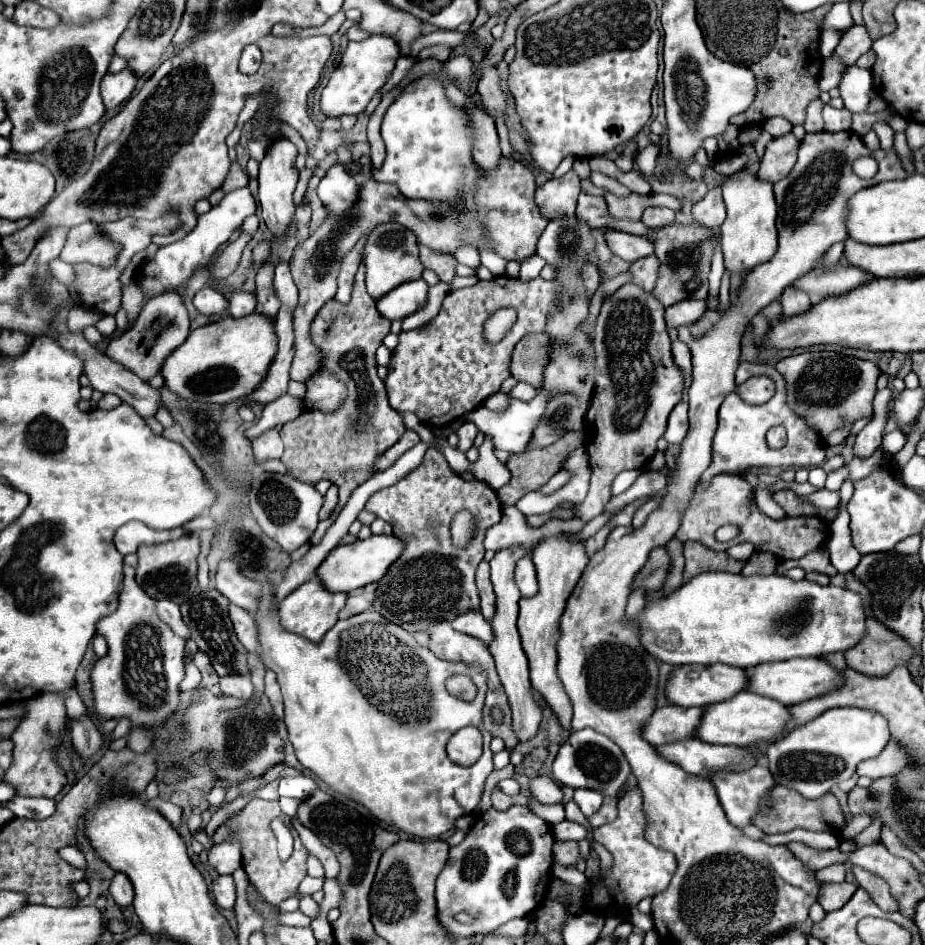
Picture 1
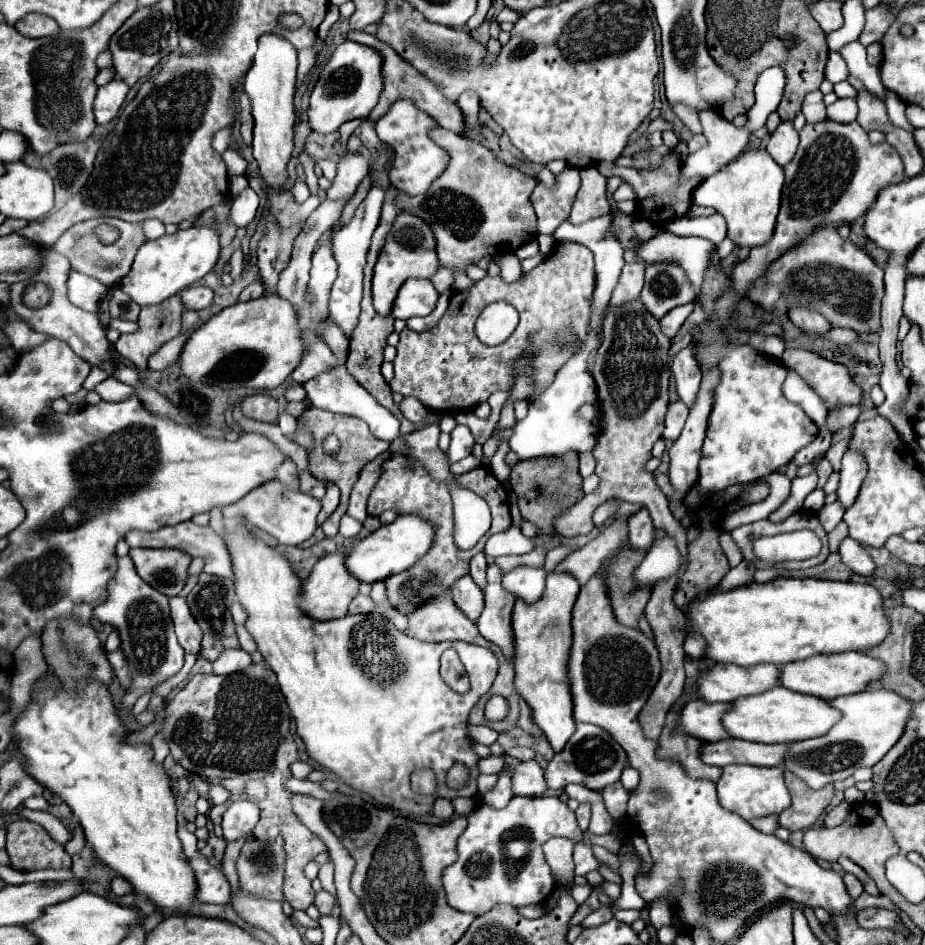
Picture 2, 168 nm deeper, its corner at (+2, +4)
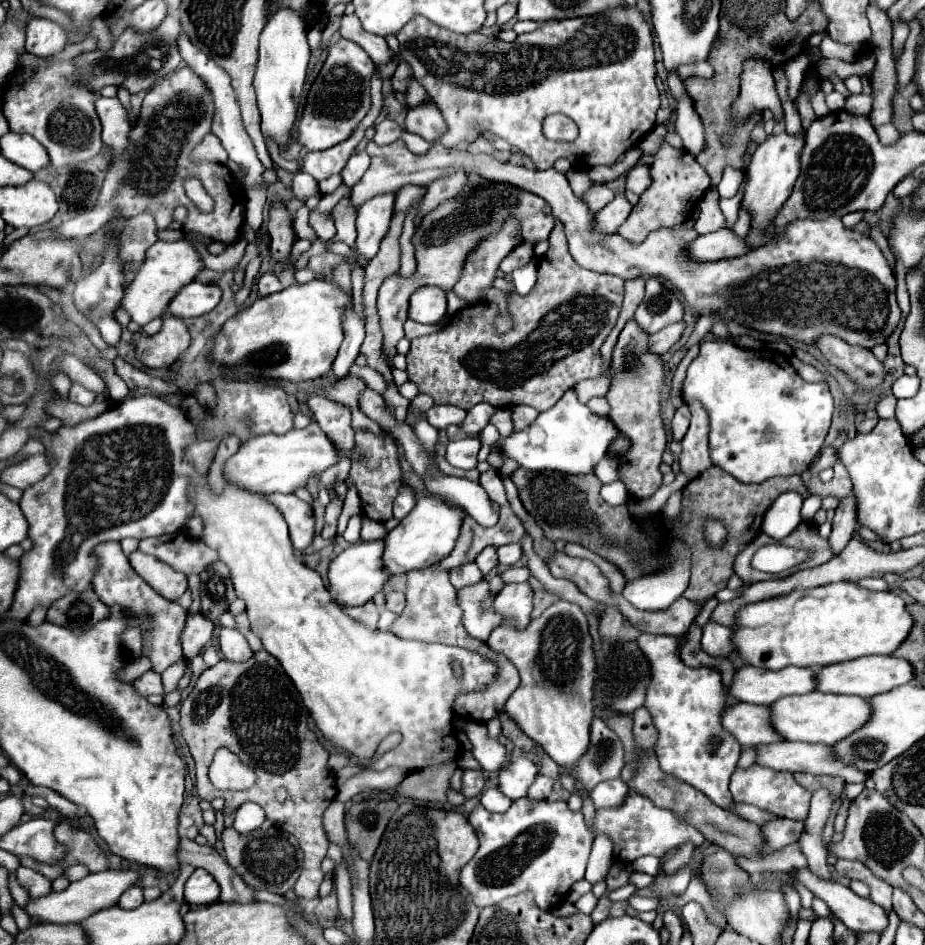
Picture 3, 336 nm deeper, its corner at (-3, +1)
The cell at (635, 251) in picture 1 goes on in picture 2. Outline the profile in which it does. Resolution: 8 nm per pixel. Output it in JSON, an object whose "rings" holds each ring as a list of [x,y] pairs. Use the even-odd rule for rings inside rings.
{"rings":[[[659,231],[655,237],[651,237],[649,241],[643,241],[639,247],[637,247],[637,251],[635,251],[635,255],[639,257],[639,259],[643,259],[643,261],[647,261],[647,263],[653,263],[653,261],[677,261],[683,269],[685,269],[685,273],[689,275],[689,279],[691,279],[691,283],[693,283],[693,287],[697,289],[697,295],[699,295],[699,289],[701,289],[701,281],[703,281],[703,273],[705,273],[705,269],[707,269],[707,265],[709,265],[709,257],[711,257],[711,251],[715,249],[715,245],[711,243],[711,241],[705,241],[705,239],[701,239],[701,237],[679,237],[679,235],[675,235],[675,233],[671,233],[671,231]]]}

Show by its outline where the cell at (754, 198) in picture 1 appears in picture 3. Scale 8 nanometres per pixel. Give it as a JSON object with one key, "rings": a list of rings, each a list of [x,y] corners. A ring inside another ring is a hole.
{"rings":[[[778,132],[778,134],[770,134],[766,142],[762,142],[758,150],[752,154],[752,160],[746,168],[748,184],[746,184],[744,200],[742,200],[742,208],[746,208],[752,216],[752,228],[766,228],[768,222],[772,222],[778,216],[778,210],[788,200],[794,188],[794,182],[800,174],[800,156],[802,156],[804,146],[806,146],[804,132],[796,136],[788,132]]]}

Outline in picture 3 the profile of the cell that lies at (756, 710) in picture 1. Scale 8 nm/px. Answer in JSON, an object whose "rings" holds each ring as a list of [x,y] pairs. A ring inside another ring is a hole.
{"rings":[[[810,692],[804,696],[786,696],[770,706],[772,724],[786,740],[844,740],[860,730],[872,716],[870,702],[860,696]]]}

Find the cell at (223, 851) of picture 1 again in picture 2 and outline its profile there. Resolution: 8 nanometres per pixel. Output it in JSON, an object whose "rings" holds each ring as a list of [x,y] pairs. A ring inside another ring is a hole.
{"rings":[[[237,801],[231,803],[231,807],[223,815],[223,839],[225,843],[245,839],[251,835],[253,827],[259,821],[259,809],[251,801]]]}

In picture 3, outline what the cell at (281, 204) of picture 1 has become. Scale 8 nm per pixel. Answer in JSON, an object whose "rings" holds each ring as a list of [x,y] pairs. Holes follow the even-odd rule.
{"rings":[[[280,8],[268,16],[264,30],[260,34],[254,88],[258,96],[258,108],[262,114],[262,134],[266,136],[266,140],[272,138],[278,146],[290,142],[290,132],[296,120],[298,98],[306,78],[306,66],[310,60],[306,26],[308,24],[300,16],[300,12],[294,12],[292,8]]]}

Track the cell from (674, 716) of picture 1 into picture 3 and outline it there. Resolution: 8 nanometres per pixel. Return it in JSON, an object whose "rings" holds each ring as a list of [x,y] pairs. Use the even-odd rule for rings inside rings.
{"rings":[[[746,702],[728,706],[722,722],[744,748],[760,744],[776,744],[784,740],[772,726],[768,706],[756,706]]]}

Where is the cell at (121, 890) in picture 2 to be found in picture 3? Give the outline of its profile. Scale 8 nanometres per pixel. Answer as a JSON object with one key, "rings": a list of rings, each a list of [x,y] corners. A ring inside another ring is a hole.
{"rings":[[[132,886],[132,888],[128,888],[128,890],[120,896],[118,906],[124,908],[124,910],[134,910],[134,908],[138,908],[142,902],[144,902],[144,898],[142,898],[142,888],[140,888],[140,886]]]}

